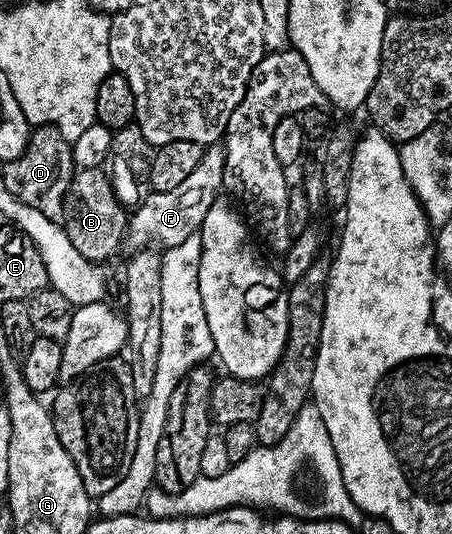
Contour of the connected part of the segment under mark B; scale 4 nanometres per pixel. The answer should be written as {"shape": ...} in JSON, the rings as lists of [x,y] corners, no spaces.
{"shape":[[[106,168],[80,169],[72,176],[63,200],[61,224],[69,235],[69,243],[90,261],[107,263],[118,251],[129,233],[129,213],[117,199]]]}

